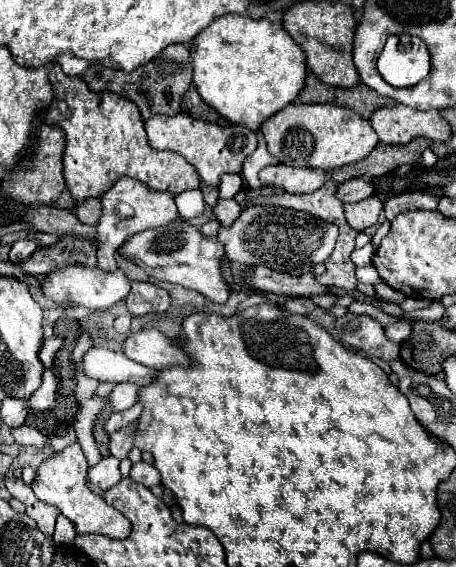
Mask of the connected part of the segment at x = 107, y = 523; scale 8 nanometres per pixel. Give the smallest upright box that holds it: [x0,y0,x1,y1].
[32,444,130,538]

